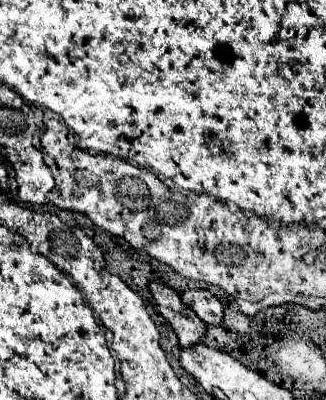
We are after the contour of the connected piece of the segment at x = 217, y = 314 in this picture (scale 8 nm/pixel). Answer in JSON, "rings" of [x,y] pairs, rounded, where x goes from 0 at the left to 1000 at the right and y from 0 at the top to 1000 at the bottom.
{"rings":[[[564,728],[558,753],[595,773],[595,783],[638,813],[681,813],[687,773],[681,758],[644,728]]]}

